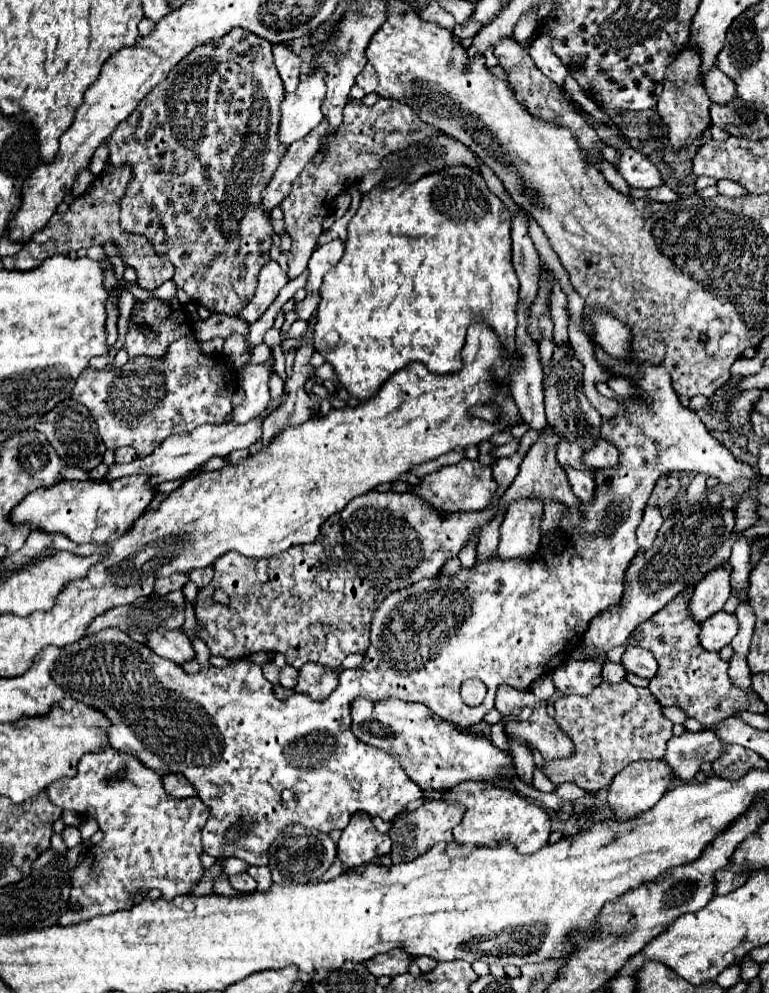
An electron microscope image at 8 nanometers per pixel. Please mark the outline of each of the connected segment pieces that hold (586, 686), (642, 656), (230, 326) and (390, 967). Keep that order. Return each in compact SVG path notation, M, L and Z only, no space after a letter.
M568 659L562 663L562 671L556 669L550 673L552 683L560 693L570 693L570 695L588 695L592 693L594 687L602 683L600 677L602 665L596 661L574 661Z
M628 647L628 651L624 653L624 659L622 659L626 671L638 675L638 677L644 677L644 679L652 679L658 671L658 663L654 659L654 655L642 647Z
M214 313L210 319L206 321L196 321L196 337L198 341L208 341L212 337L228 337L232 333L238 335L248 335L248 325L244 319L240 317L228 317L228 315L220 315Z
M394 949L392 953L380 953L376 957L372 957L372 961L366 963L366 969L374 975L374 977L394 977L400 973L408 971L408 965L414 961L414 957L408 957L408 953L400 953L398 949Z

